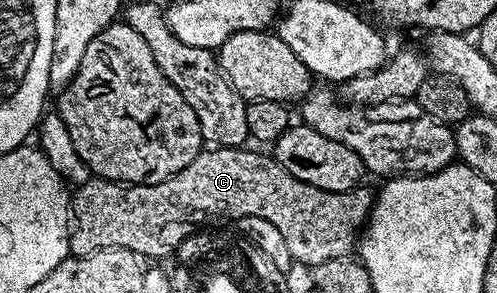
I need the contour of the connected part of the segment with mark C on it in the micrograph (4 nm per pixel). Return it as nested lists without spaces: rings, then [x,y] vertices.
[[[217,145],[201,150],[200,155],[186,165],[186,169],[157,183],[125,185],[113,183],[110,179],[89,178],[88,182],[79,184],[71,196],[69,252],[73,256],[89,255],[107,247],[121,247],[130,249],[135,255],[149,255],[152,261],[160,261],[168,251],[168,239],[164,236],[167,227],[176,227],[179,223],[204,223],[207,219],[235,221],[242,217],[262,217],[278,228],[278,233],[282,233],[295,262],[313,268],[322,265],[322,261],[334,261],[353,254],[364,224],[372,213],[374,195],[371,190],[368,192],[364,185],[357,185],[351,191],[342,193],[318,189],[286,173],[286,169],[282,169],[271,154],[259,155],[256,151],[246,150],[243,146]]]

